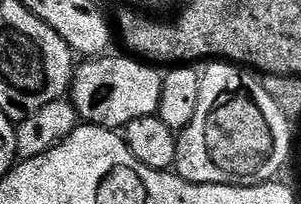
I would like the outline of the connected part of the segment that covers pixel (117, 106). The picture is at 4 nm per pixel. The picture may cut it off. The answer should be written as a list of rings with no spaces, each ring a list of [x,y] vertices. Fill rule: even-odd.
[[[99,56],[83,61],[75,69],[68,98],[73,102],[79,119],[92,126],[118,130],[132,120],[155,117],[160,104],[163,75],[153,65],[133,56],[110,57]]]

